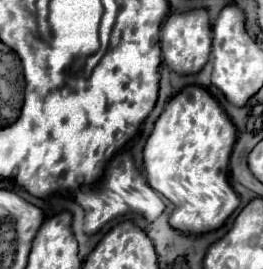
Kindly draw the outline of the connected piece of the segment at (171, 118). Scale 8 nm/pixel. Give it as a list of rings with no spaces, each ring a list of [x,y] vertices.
[[[185,87],[157,119],[149,135],[143,161],[149,185],[173,203],[169,225],[179,233],[203,235],[223,227],[239,207],[239,195],[229,185],[229,157],[237,139],[235,125],[219,103],[201,87]]]

